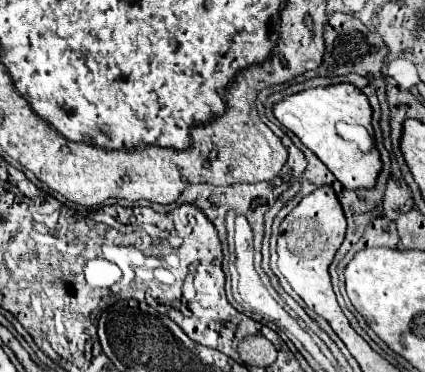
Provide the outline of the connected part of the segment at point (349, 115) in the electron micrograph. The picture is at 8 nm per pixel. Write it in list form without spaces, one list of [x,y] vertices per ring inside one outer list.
[[[329,85],[329,87],[315,87],[315,89],[305,89],[301,93],[289,95],[283,101],[279,101],[273,109],[277,121],[285,125],[289,131],[293,131],[301,143],[311,149],[325,165],[327,169],[343,183],[343,187],[349,189],[369,189],[375,187],[377,175],[383,169],[381,157],[377,149],[371,151],[361,151],[359,145],[351,139],[345,139],[337,131],[337,123],[353,123],[361,125],[373,135],[371,127],[371,115],[373,109],[369,105],[369,99],[353,85]]]

